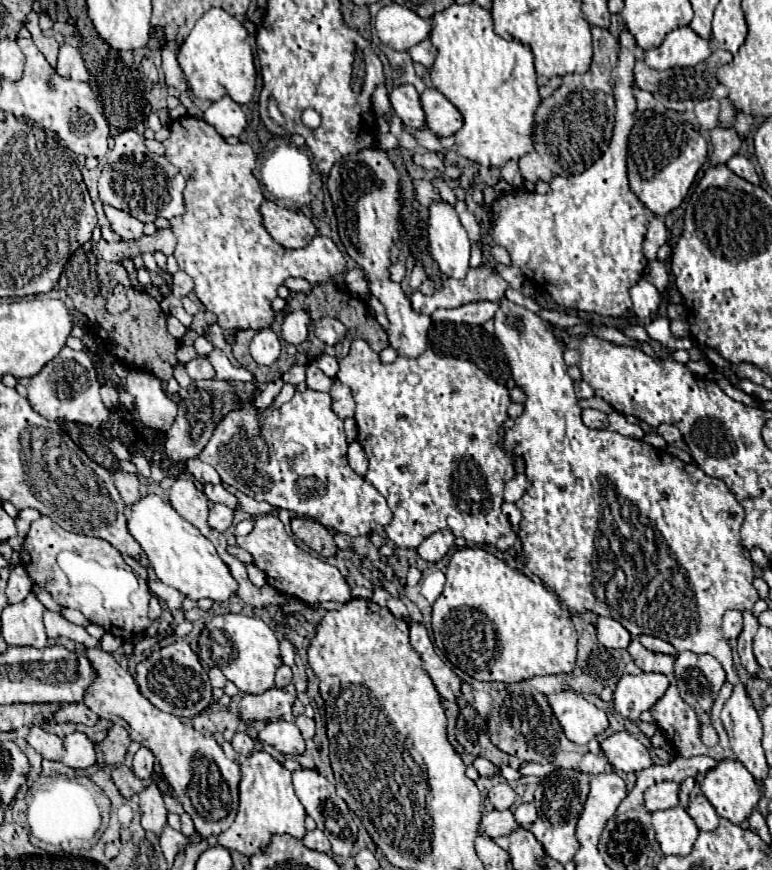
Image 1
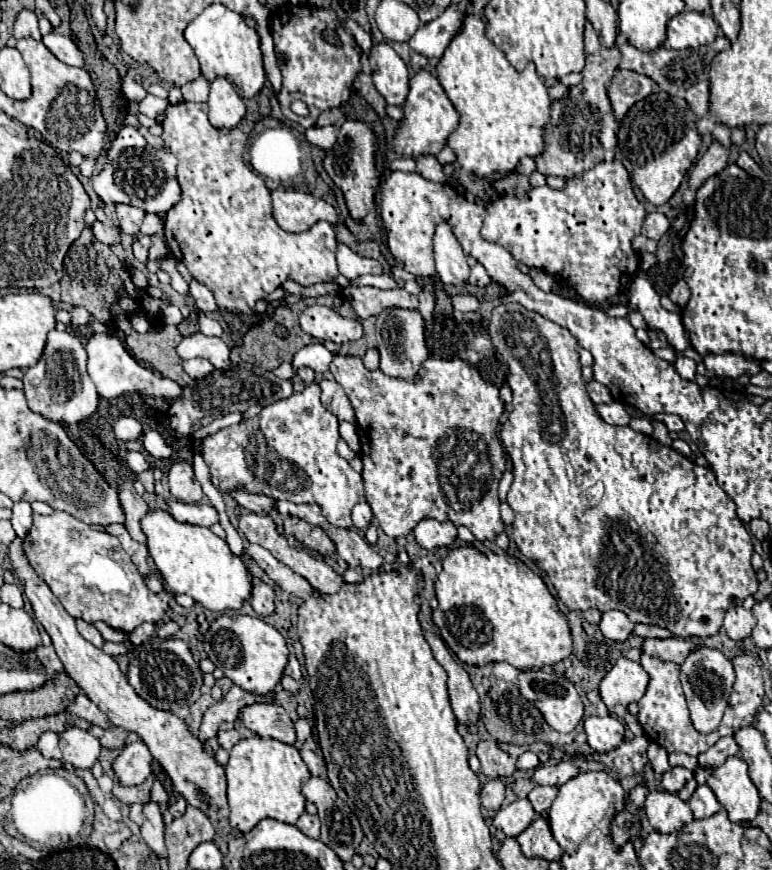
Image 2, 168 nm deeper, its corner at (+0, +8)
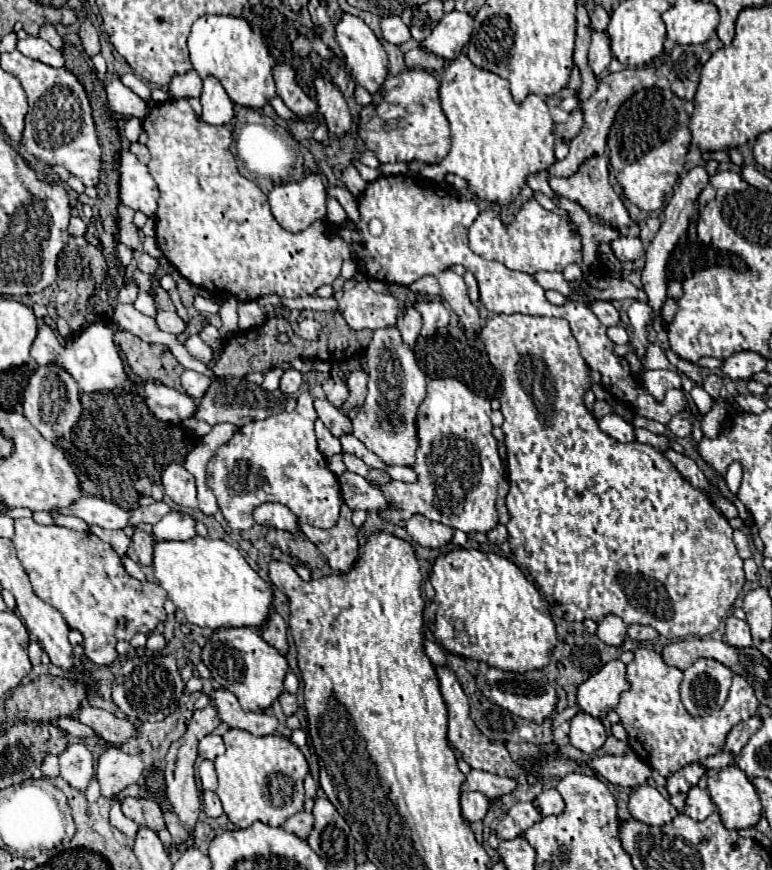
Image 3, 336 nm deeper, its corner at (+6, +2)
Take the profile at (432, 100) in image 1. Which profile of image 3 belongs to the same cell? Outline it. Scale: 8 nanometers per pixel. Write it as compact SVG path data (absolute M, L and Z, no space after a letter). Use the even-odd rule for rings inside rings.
M407 69L399 75L389 75L385 81L385 89L373 95L373 105L363 107L359 121L359 137L365 141L367 149L375 153L381 163L395 163L395 161L425 161L429 165L439 163L451 149L449 139L449 121L439 103L439 81L427 73L425 69Z

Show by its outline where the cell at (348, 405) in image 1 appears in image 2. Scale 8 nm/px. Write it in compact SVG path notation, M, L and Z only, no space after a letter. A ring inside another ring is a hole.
M321 381L321 403L327 411L331 411L339 421L349 421L355 423L355 411L347 399L347 395L343 393L343 389L339 387L339 383L335 381Z

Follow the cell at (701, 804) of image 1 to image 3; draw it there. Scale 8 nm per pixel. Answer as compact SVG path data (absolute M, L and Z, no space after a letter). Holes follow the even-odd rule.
M693 787L689 791L687 805L685 805L685 811L683 811L687 817L691 817L695 821L703 821L715 811L717 811L717 807L715 807L715 803L711 801L711 797L709 797L709 793L705 789Z

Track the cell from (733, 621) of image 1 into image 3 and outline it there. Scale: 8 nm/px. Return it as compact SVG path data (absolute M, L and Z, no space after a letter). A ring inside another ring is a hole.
M729 617L727 625L725 625L725 641L731 647L751 647L753 639L749 633L749 625L737 617Z

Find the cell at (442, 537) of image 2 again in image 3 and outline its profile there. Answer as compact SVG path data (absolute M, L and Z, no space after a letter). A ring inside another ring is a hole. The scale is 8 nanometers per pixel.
M413 515L405 523L405 529L421 547L429 547L429 549L445 547L453 537L451 527L447 527L443 523L429 521L427 517L421 517L421 515Z

